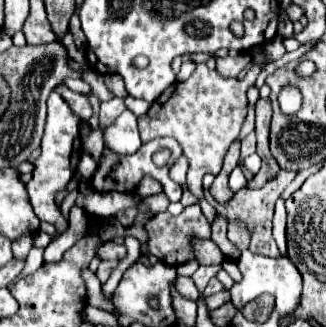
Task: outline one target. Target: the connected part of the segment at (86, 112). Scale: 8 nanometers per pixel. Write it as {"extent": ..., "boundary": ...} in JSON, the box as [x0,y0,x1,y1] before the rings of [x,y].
{"extent":[56,84,92,120],"boundary":[[[60,84],[60,86],[56,88],[56,92],[64,98],[64,102],[74,110],[76,116],[80,116],[82,120],[88,120],[88,118],[92,116],[92,106],[88,104],[88,98],[86,98],[86,96],[72,92],[72,90],[70,90],[68,86],[64,86],[64,84]]]}

